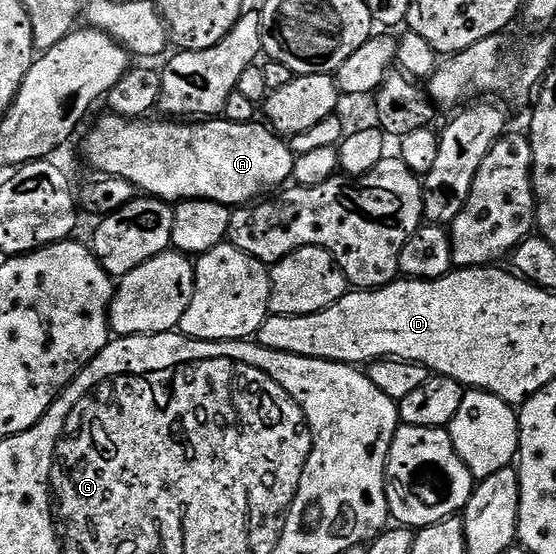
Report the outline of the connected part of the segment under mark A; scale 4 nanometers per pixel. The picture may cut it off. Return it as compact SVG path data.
M105 113L105 116L85 135L86 161L102 176L114 175L131 181L134 187L146 196L166 201L210 199L230 209L252 204L266 193L290 182L295 158L292 146L276 131L260 122L232 123L224 117L193 122L153 118L142 117L134 121L125 119L121 115Z

